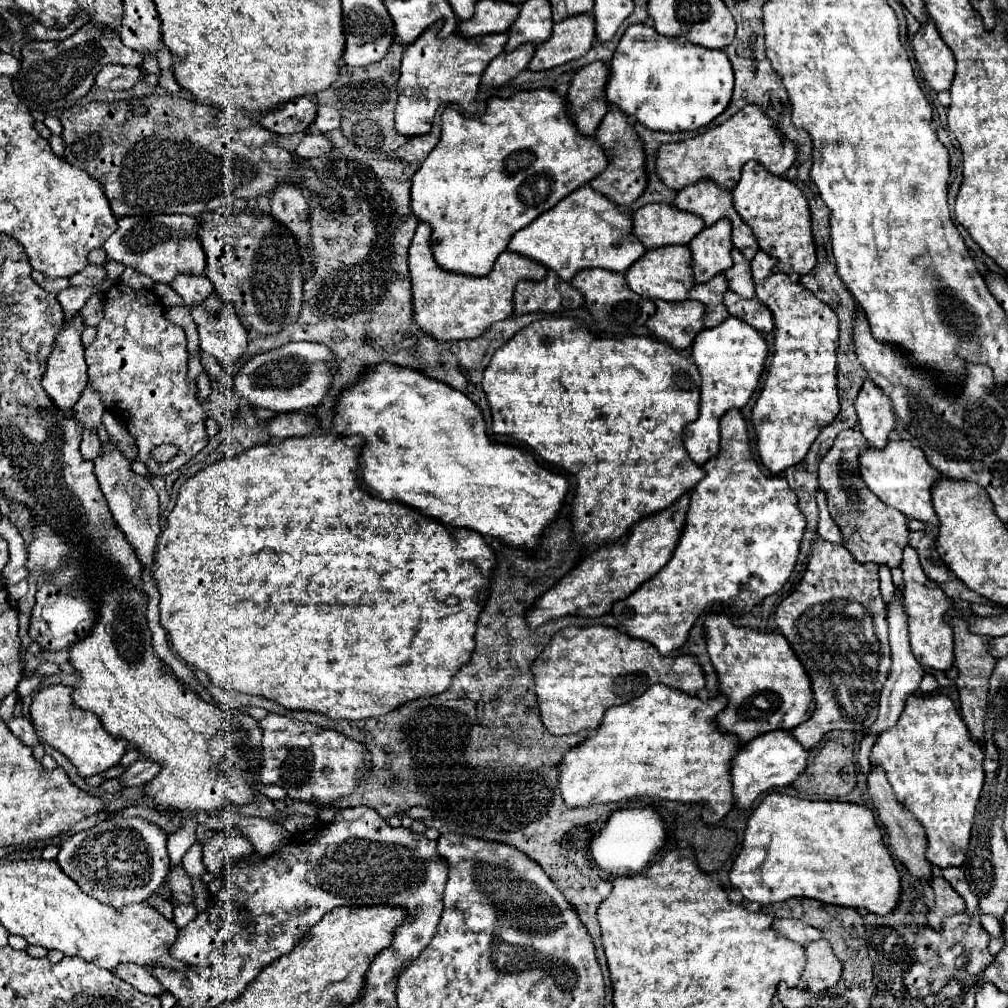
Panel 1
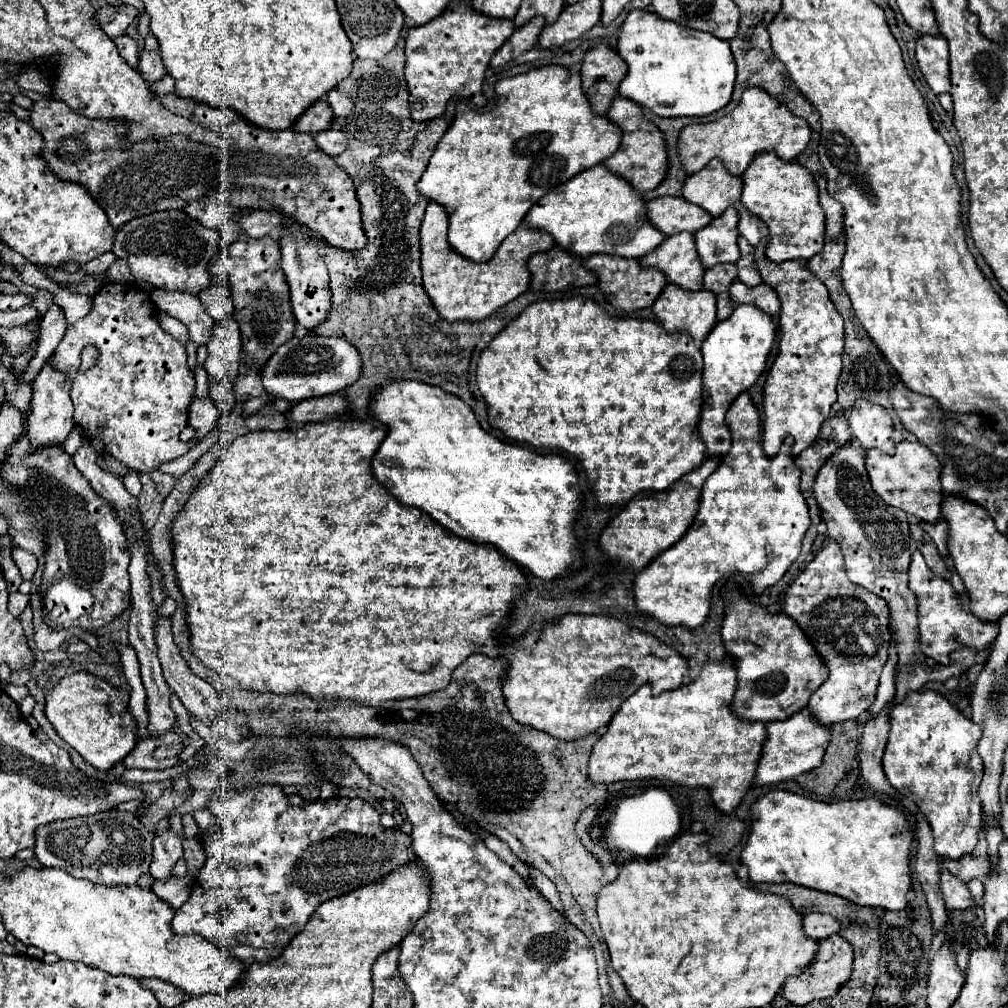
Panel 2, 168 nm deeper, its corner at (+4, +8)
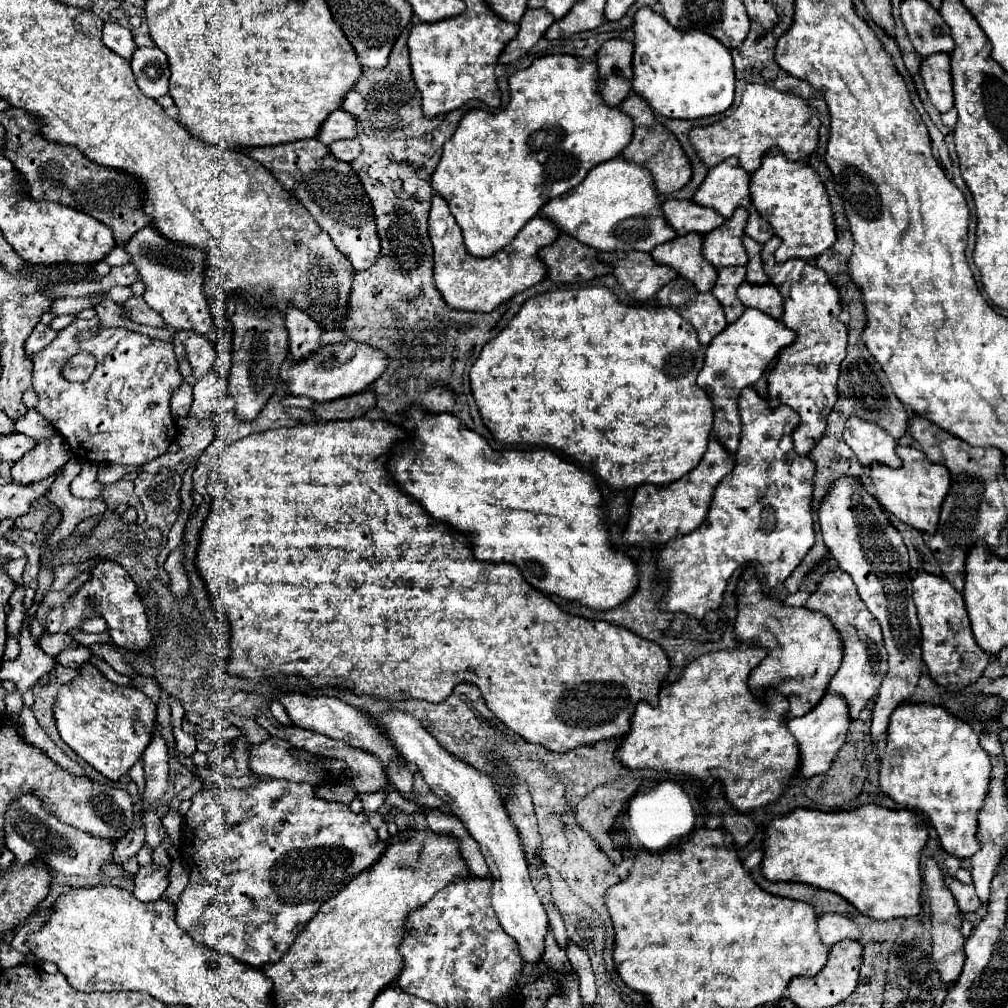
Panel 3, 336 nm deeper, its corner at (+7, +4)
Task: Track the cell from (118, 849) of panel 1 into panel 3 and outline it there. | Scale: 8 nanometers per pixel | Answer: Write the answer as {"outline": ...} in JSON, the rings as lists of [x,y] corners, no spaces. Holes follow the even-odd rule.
{"outline":[[[24,795],[16,803],[12,803],[6,811],[6,847],[16,855],[20,865],[28,865],[32,861],[42,861],[46,867],[60,875],[76,875],[76,877],[96,877],[102,873],[106,865],[114,865],[112,851],[116,849],[114,839],[96,839],[86,831],[80,831],[72,825],[58,821],[56,817],[44,811],[42,803],[34,795]]]}

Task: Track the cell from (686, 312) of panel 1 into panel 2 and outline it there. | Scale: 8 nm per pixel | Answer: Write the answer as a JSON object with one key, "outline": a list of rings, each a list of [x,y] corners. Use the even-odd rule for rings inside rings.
{"outline":[[[669,283],[657,297],[653,313],[667,331],[687,331],[697,345],[717,323],[715,295],[711,291],[687,291],[673,283]]]}

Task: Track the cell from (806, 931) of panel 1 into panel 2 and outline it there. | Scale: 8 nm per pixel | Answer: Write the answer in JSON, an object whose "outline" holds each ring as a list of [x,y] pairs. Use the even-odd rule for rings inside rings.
{"outline":[[[809,913],[809,915],[803,917],[803,929],[805,929],[805,933],[809,937],[821,941],[821,939],[827,939],[829,935],[833,935],[833,933],[839,933],[841,925],[831,915],[825,915],[825,913]]]}

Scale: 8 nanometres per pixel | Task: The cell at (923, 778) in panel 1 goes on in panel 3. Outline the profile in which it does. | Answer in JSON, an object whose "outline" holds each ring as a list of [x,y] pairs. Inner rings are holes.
{"outline":[[[902,703],[894,709],[888,725],[886,753],[880,761],[880,787],[882,791],[908,809],[922,811],[934,825],[938,839],[946,853],[958,859],[970,859],[978,851],[976,829],[978,829],[978,811],[984,805],[988,793],[988,755],[978,743],[978,733],[954,717],[940,705],[928,703]]]}

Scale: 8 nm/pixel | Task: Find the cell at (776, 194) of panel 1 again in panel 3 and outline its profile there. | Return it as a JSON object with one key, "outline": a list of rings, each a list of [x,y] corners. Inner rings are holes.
{"outline":[[[764,155],[758,171],[750,175],[750,199],[756,211],[772,225],[774,235],[780,237],[780,247],[774,253],[778,263],[788,259],[812,259],[830,249],[836,241],[834,217],[830,199],[818,173],[802,161],[786,161],[784,155]]]}

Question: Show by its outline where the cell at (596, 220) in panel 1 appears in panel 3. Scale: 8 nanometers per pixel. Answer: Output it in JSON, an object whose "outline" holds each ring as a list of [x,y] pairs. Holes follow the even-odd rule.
{"outline":[[[614,157],[612,161],[600,163],[572,191],[568,191],[566,195],[560,195],[556,199],[550,199],[540,209],[540,215],[550,219],[558,227],[558,231],[572,235],[580,243],[594,247],[598,251],[644,251],[644,253],[650,253],[656,245],[666,243],[676,237],[676,231],[662,217],[660,201],[658,201],[658,193],[654,189],[652,175],[646,169],[642,169],[634,163],[628,163],[620,157]]]}

